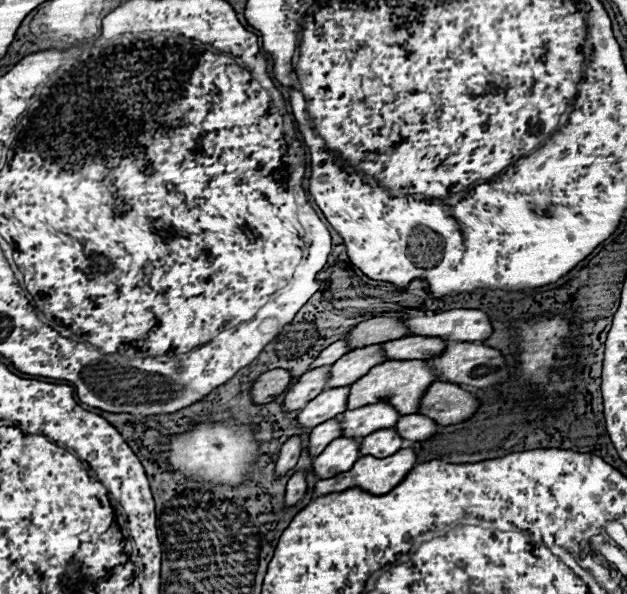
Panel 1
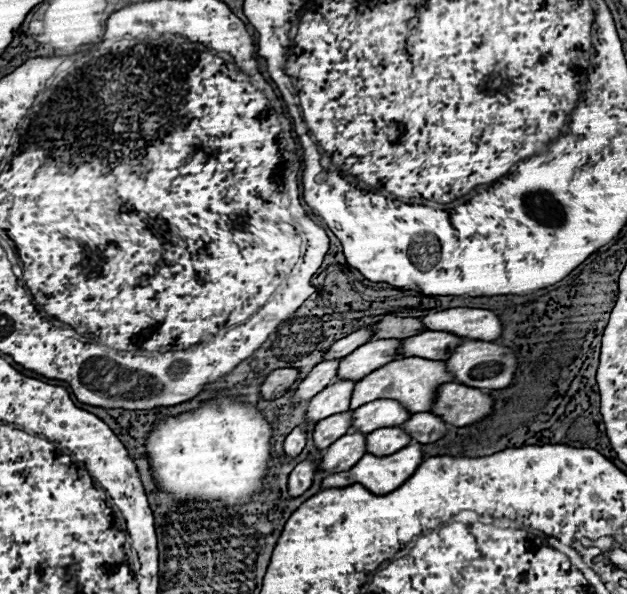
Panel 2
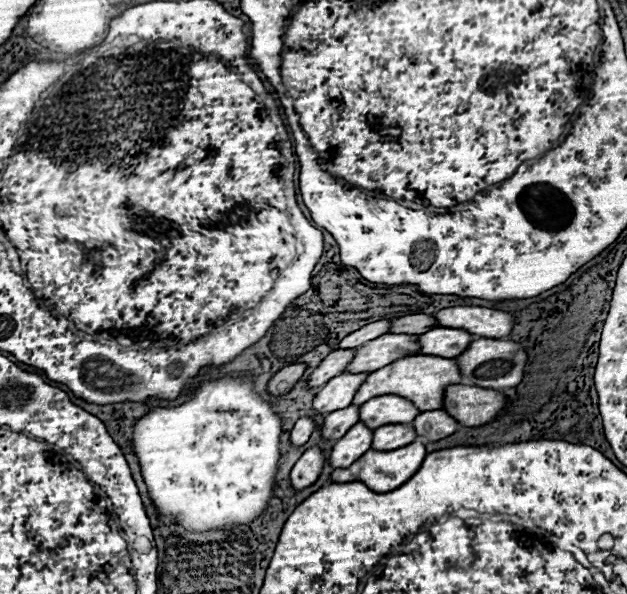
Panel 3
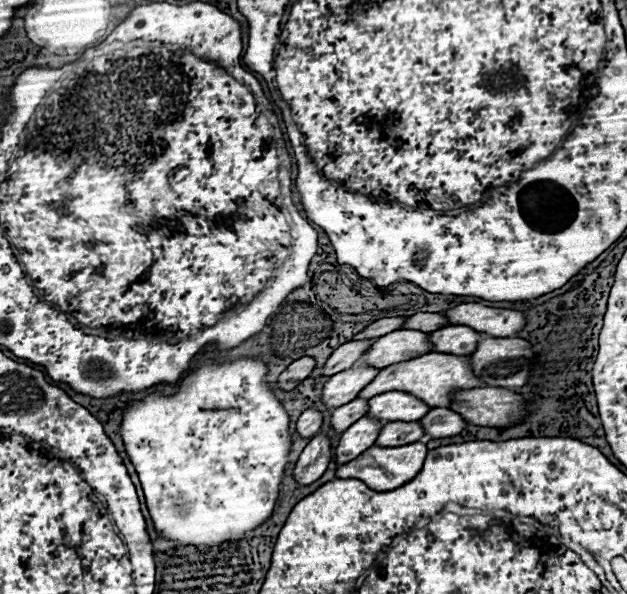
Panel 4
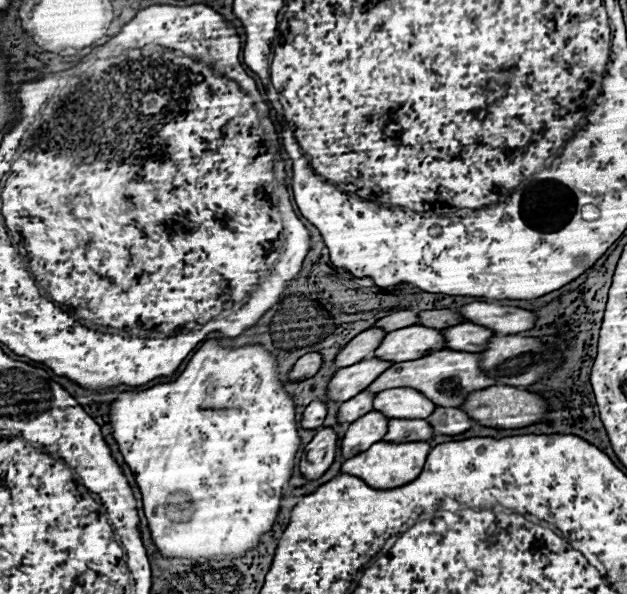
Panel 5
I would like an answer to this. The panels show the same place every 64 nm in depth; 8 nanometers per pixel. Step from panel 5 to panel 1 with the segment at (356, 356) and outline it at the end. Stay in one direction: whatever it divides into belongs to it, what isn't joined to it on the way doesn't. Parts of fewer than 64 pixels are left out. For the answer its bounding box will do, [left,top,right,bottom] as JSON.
[284,366,330,412]

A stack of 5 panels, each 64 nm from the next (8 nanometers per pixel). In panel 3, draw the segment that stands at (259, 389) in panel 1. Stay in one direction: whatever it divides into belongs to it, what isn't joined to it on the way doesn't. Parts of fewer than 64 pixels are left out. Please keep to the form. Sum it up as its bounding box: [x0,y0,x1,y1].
[268,364,304,396]

